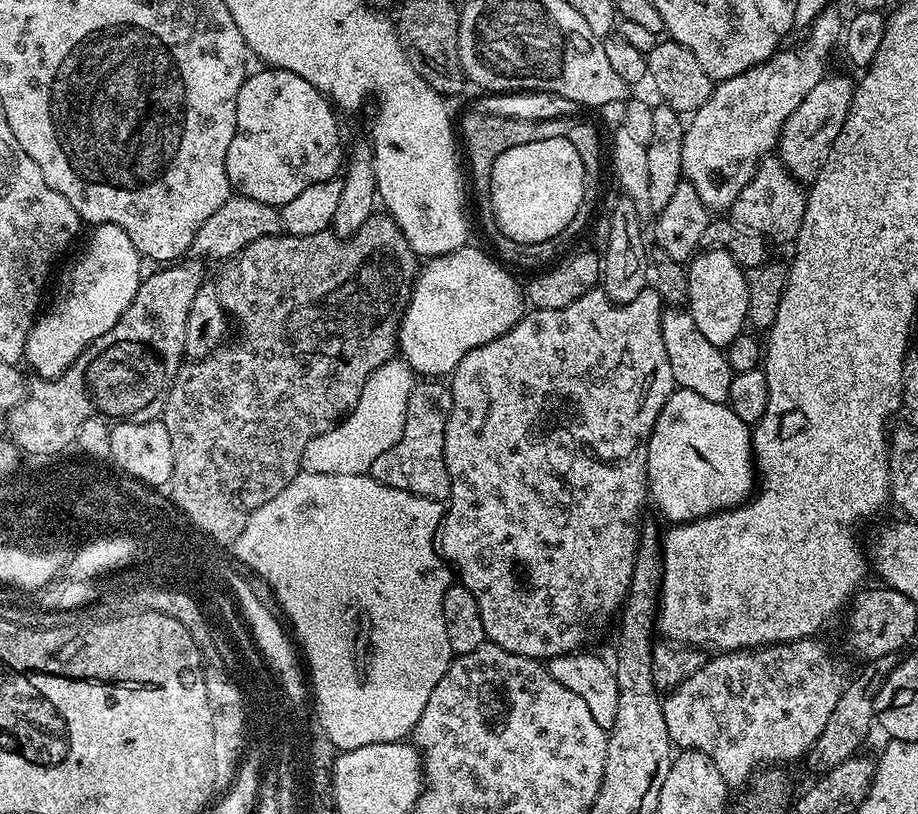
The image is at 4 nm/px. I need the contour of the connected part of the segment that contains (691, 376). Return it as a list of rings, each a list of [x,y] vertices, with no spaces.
[[[665,307],[660,314],[662,342],[666,342],[666,358],[679,387],[694,394],[702,394],[710,402],[728,404],[730,384],[733,378],[728,357],[718,346],[706,342],[702,330],[694,326],[694,318],[683,307]]]

